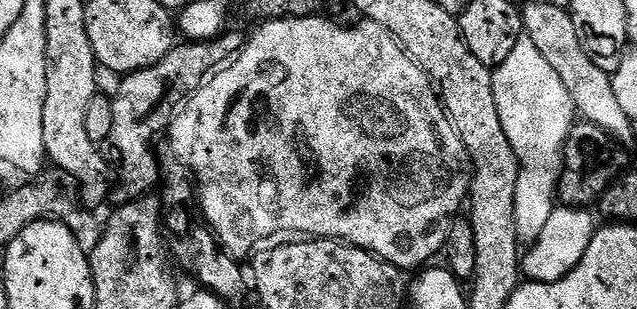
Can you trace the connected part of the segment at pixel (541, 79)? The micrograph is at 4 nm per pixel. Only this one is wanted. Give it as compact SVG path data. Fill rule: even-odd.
M526 34L513 46L513 54L492 71L491 81L501 126L505 126L505 134L519 159L515 199L517 234L524 245L530 246L540 238L541 230L556 210L563 149L567 147L567 135L576 123L577 113L560 76L549 67L549 62L545 62L545 57Z

